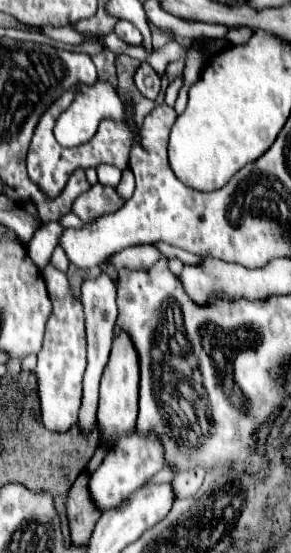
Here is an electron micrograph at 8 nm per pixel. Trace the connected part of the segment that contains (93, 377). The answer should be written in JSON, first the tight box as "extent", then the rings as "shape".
{"extent":[79,273,119,431],"shape":[[[105,273],[87,277],[83,281],[81,289],[83,289],[81,303],[85,307],[85,323],[87,323],[87,371],[85,371],[85,379],[83,379],[83,405],[81,405],[81,413],[79,413],[79,425],[83,427],[83,431],[87,431],[87,427],[95,425],[95,407],[99,401],[99,381],[103,375],[103,367],[107,365],[107,359],[109,359],[113,329],[115,329],[119,311],[117,311],[117,303],[115,303],[117,287]]]}

